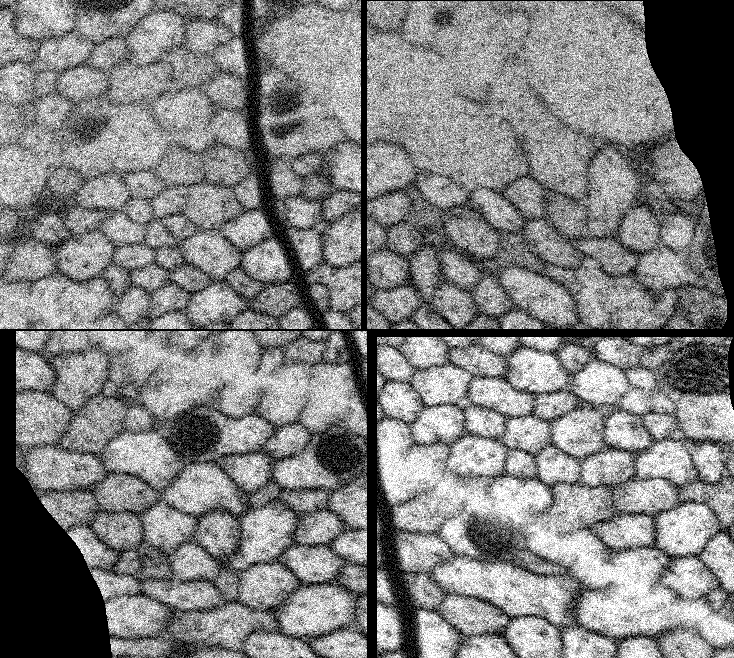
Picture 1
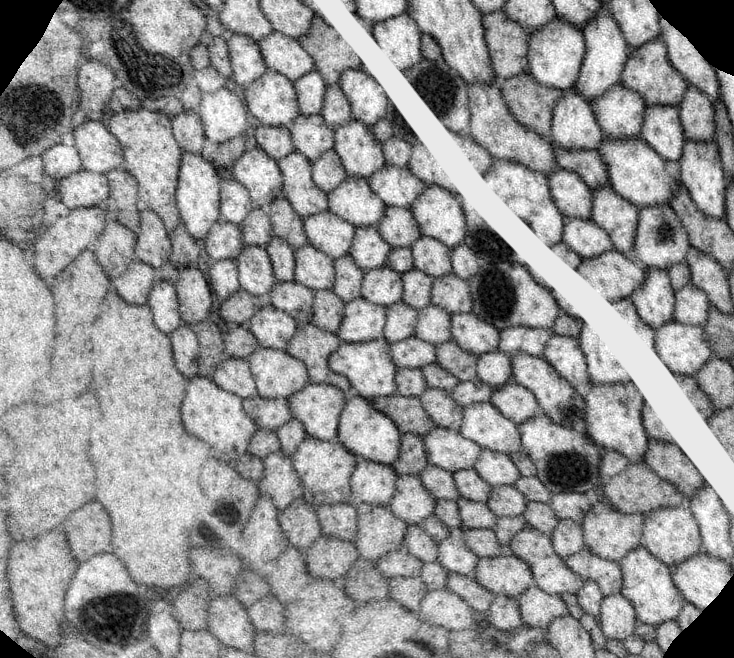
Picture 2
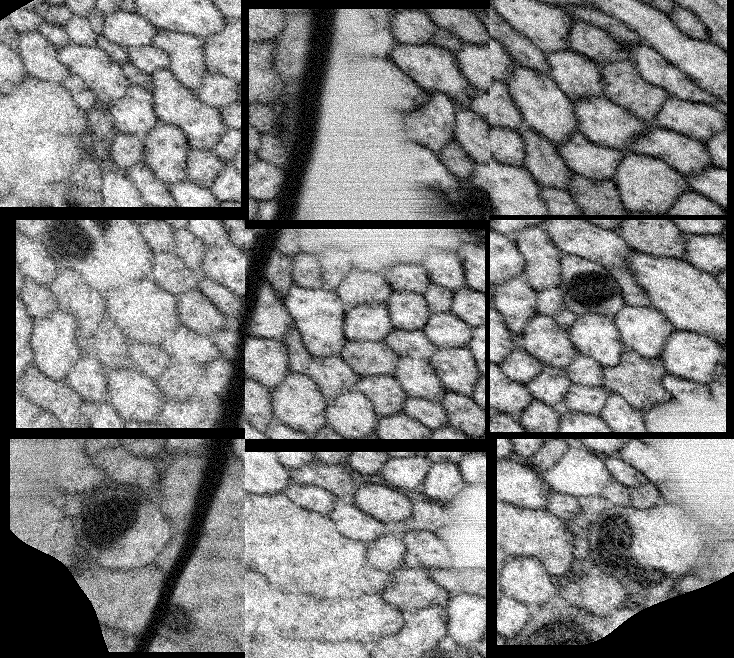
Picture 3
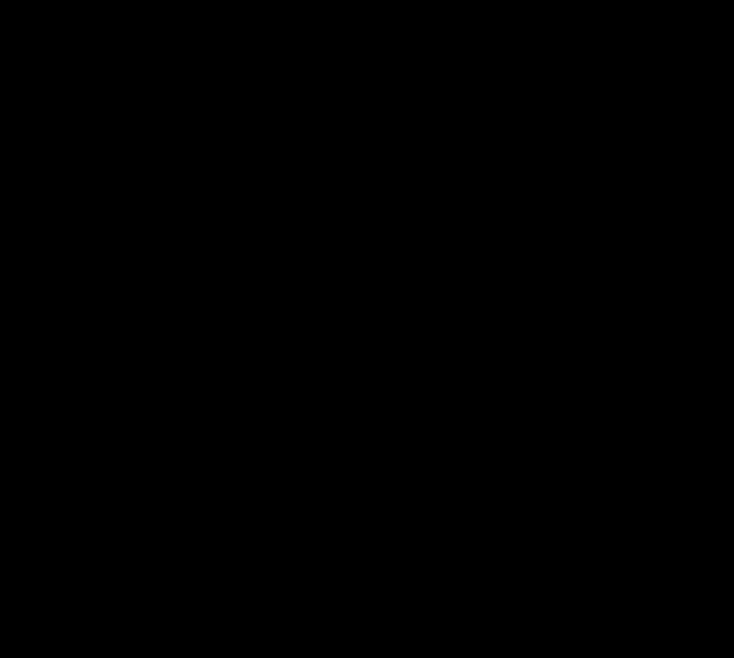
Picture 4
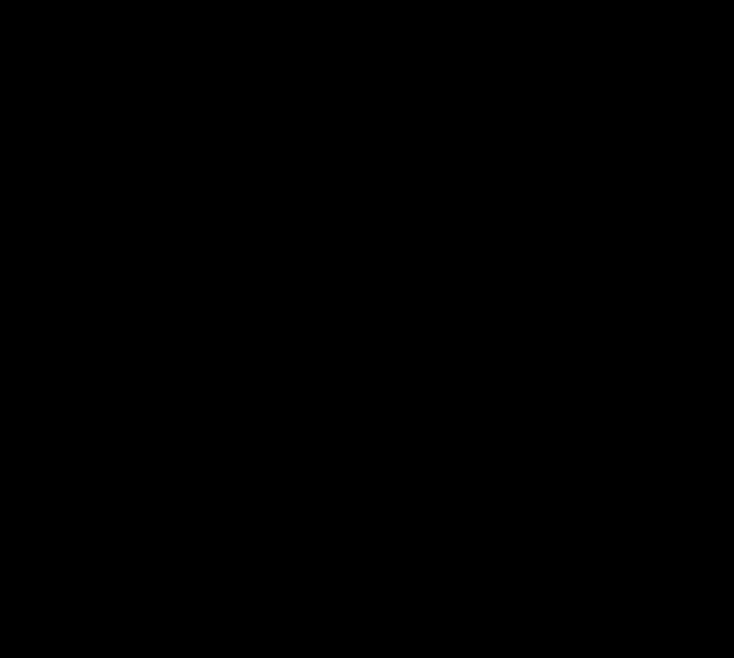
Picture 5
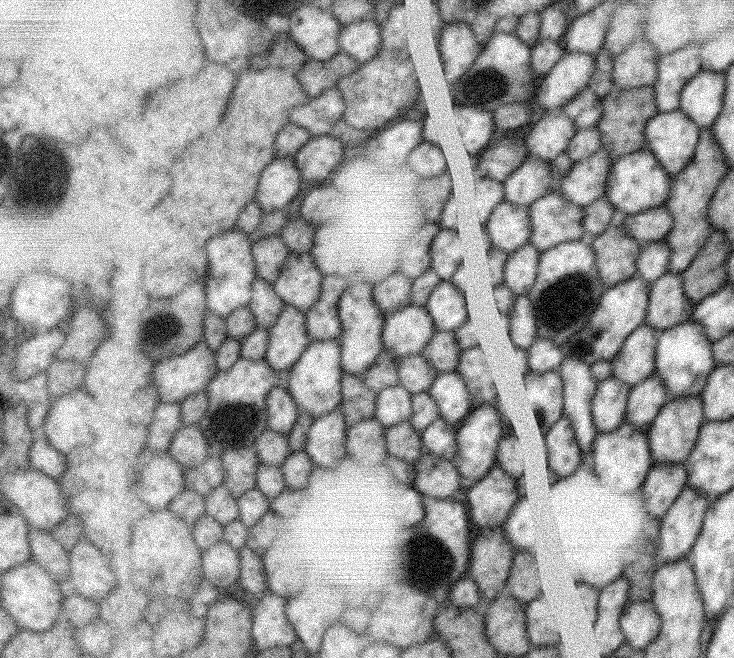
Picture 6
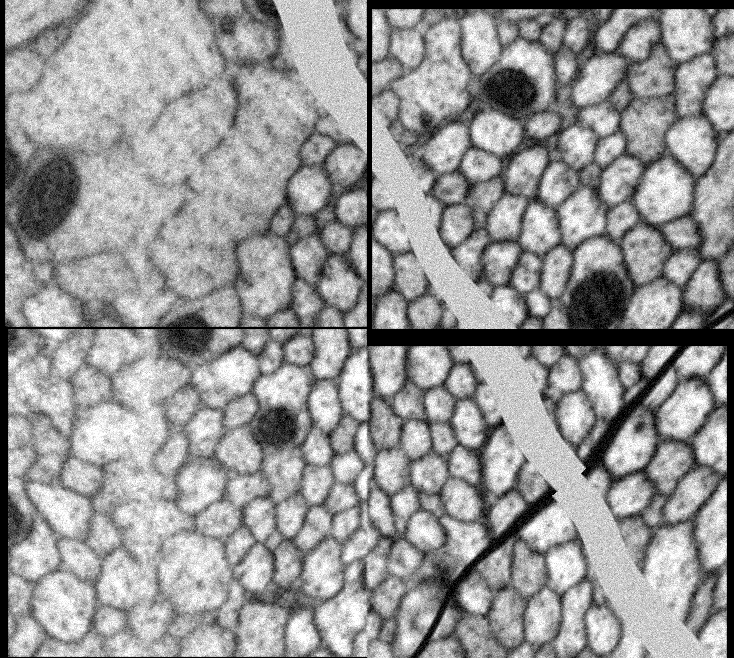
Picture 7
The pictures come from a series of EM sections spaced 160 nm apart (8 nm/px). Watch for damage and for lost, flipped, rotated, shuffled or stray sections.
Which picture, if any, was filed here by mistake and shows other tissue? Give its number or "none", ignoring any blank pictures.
none

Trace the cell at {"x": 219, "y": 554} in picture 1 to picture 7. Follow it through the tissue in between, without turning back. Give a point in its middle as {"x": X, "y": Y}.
{"x": 627, "y": 441}

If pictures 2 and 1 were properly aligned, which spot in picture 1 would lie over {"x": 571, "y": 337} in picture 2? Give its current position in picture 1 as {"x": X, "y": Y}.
{"x": 259, "y": 491}

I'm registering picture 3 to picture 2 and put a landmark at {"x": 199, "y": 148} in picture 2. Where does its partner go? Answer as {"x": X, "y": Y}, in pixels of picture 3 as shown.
{"x": 537, "y": 487}

